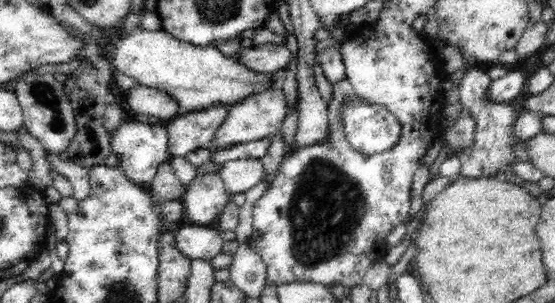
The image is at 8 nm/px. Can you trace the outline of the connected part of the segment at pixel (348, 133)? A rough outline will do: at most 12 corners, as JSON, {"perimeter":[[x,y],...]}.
{"perimeter":[[347,99],[342,132],[365,157],[394,149],[402,125],[386,107]]}

